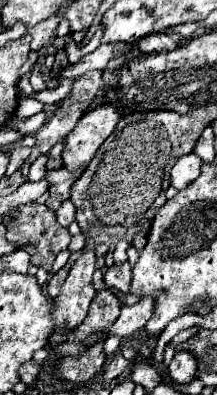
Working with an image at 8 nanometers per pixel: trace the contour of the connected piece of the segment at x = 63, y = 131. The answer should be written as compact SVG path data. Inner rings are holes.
M89 71L73 79L73 87L67 93L67 97L61 101L57 111L45 121L45 125L37 131L37 143L27 159L29 163L33 163L39 155L45 155L55 143L63 141L73 131L81 115L93 103L99 89L103 89L101 73L103 71Z

